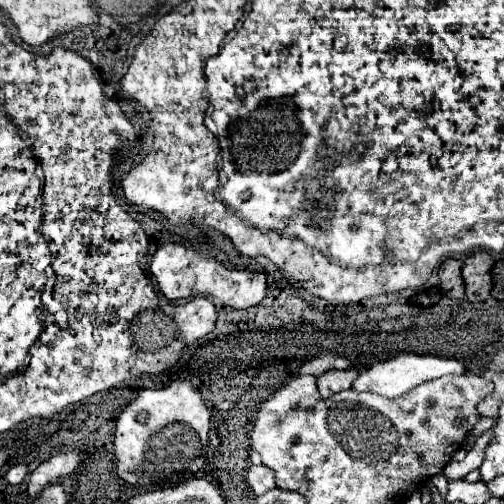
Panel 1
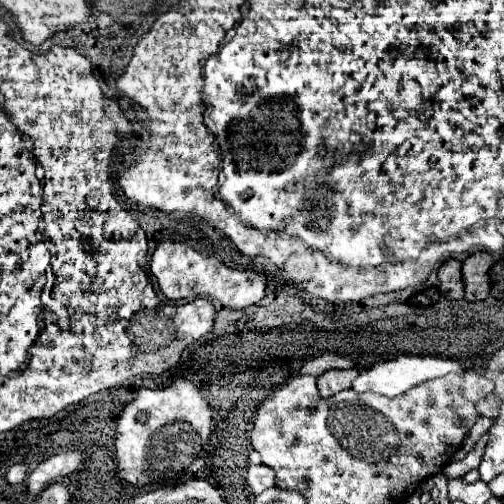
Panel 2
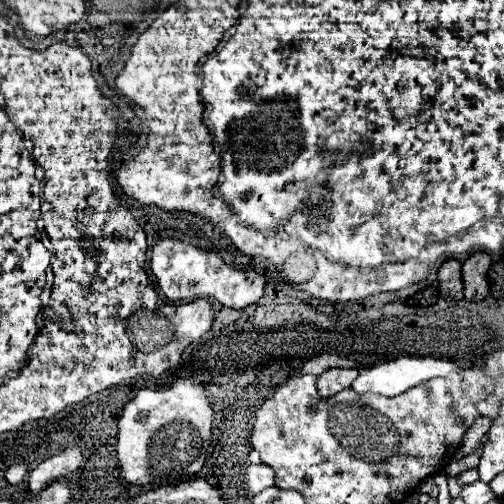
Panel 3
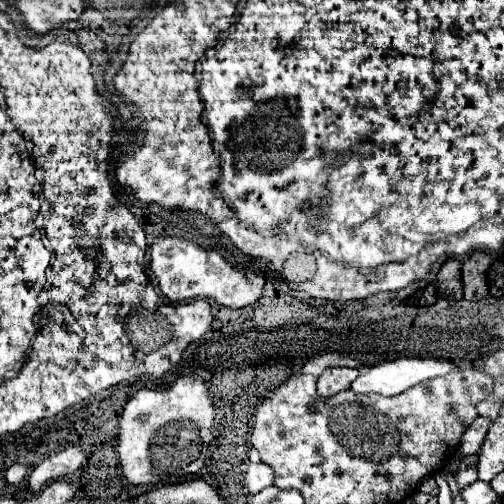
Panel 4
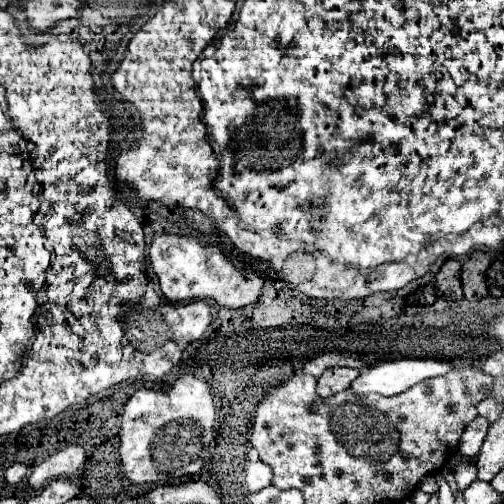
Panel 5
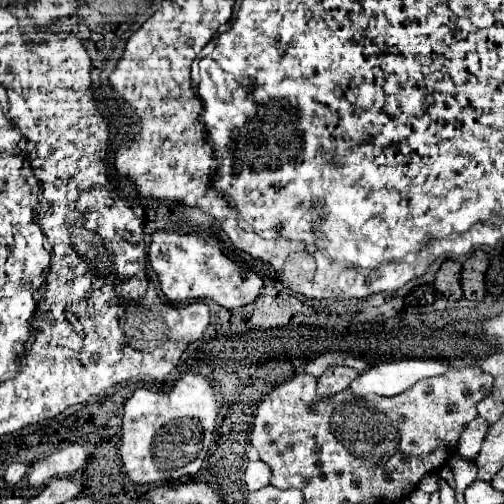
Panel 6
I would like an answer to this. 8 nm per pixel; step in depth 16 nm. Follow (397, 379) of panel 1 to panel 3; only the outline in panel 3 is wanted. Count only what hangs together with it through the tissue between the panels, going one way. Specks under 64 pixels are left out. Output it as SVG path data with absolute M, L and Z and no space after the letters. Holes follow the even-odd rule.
M400 356L400 360L388 360L382 364L376 364L372 368L360 370L360 376L352 382L354 392L376 392L382 396L398 396L404 394L406 390L438 376L446 376L448 372L458 372L460 366L454 360L442 360L442 358L432 358L432 356Z

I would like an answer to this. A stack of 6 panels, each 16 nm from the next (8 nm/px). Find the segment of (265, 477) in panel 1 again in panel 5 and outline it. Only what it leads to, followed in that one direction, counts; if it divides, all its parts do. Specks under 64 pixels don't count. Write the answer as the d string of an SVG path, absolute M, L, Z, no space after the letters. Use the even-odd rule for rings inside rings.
M248 462L244 472L244 482L248 492L260 492L262 488L272 484L272 468L264 462Z

